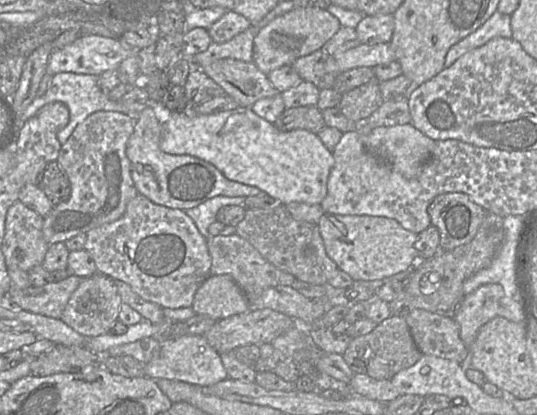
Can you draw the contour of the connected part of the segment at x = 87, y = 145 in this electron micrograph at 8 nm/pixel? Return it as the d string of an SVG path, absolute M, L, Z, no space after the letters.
M97 111L89 115L73 131L67 142L61 145L56 162L66 172L71 194L68 200L53 207L50 213L43 217L43 234L49 244L65 242L72 237L87 233L104 224L121 218L128 202L138 191L131 177L131 162L126 155L127 142L134 131L135 120L132 115L113 111Z

